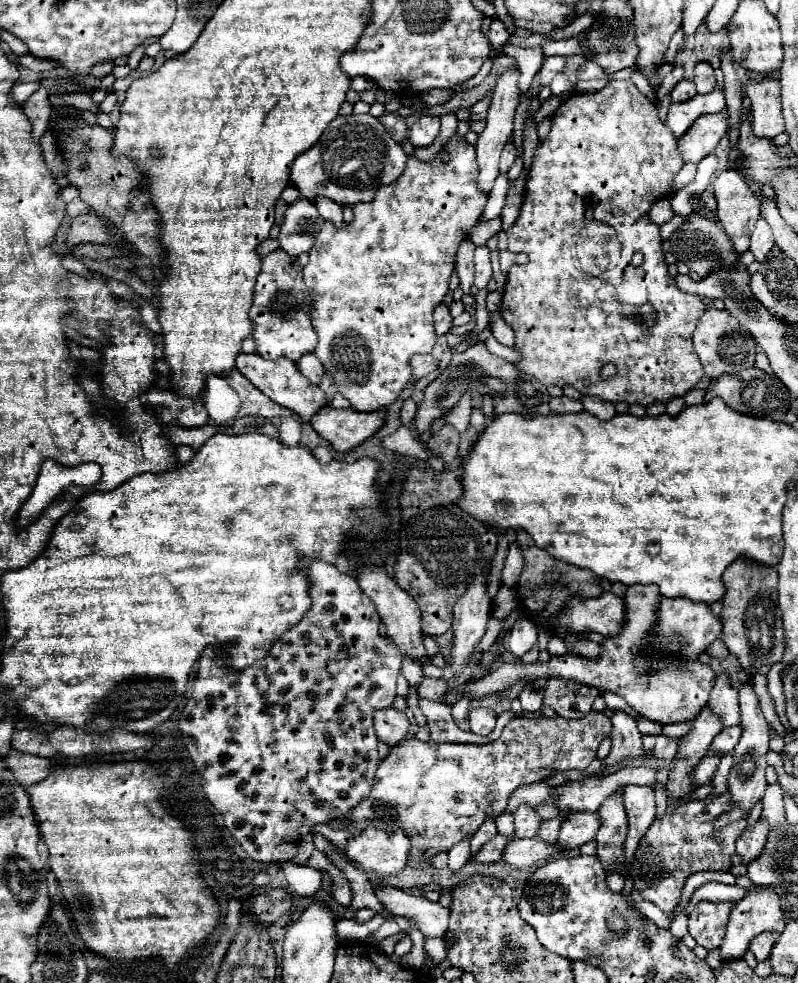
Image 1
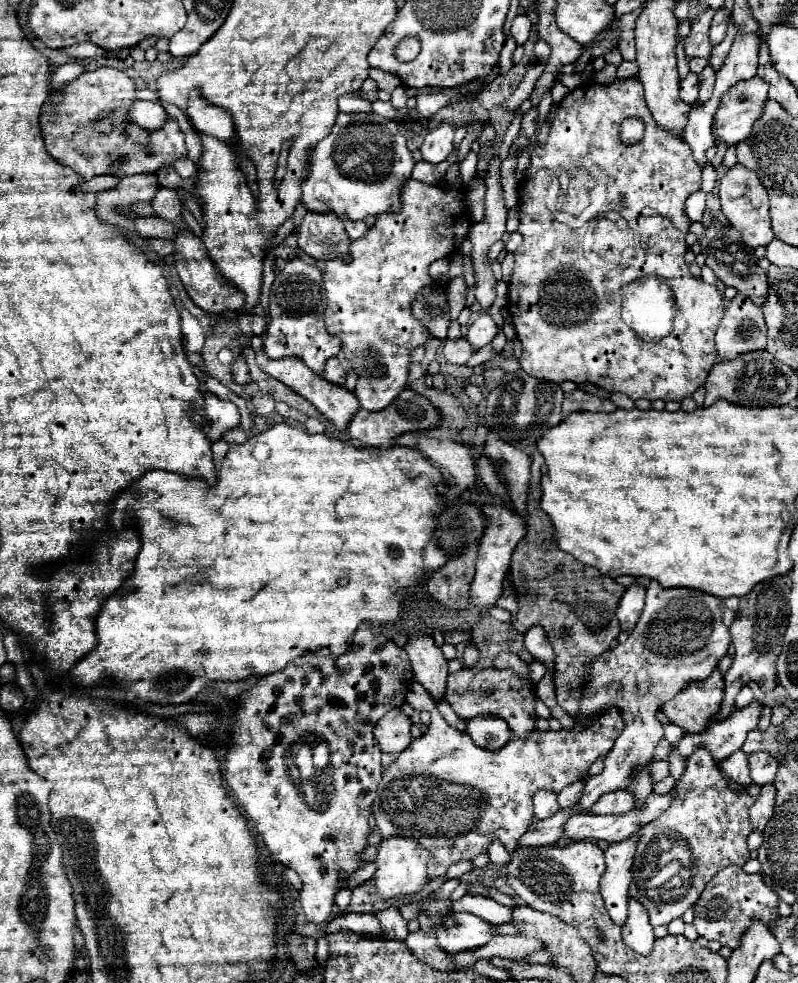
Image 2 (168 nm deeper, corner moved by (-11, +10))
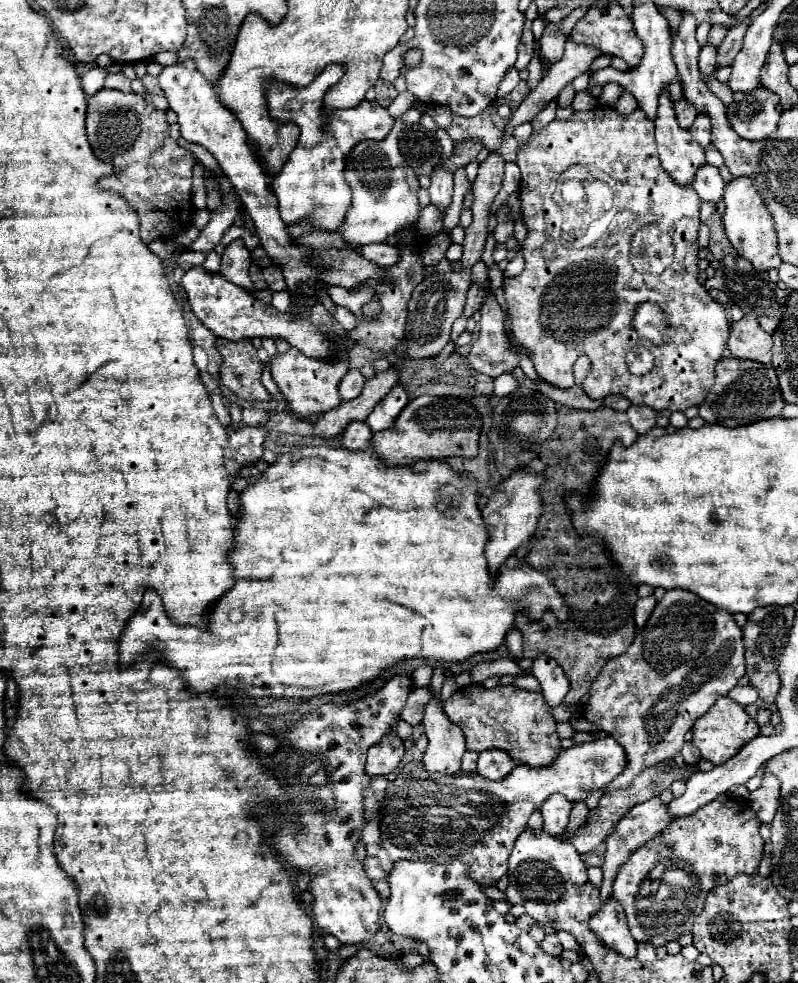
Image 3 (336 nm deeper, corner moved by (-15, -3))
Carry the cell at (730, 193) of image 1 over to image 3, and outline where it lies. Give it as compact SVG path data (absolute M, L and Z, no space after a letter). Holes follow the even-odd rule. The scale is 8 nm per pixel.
M748 177L732 179L724 187L724 207L726 207L724 209L724 229L726 229L730 243L738 251L738 255L750 261L756 271L778 269L782 265L782 259L778 255L778 237L776 237L774 221L772 221L770 211L764 205L764 199L754 189L752 179Z

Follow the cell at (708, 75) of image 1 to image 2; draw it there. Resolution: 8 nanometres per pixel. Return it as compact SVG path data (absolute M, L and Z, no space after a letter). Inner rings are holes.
M708 64L700 74L698 74L698 78L700 78L700 96L698 96L698 100L708 100L710 96L712 96L712 90L714 90L714 78L716 78L716 70Z

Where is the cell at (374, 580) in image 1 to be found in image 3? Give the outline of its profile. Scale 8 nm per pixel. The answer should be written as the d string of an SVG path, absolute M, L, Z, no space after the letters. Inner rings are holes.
M434 697L426 705L422 725L428 735L428 749L424 751L422 757L424 769L430 773L444 775L460 773L462 755L466 751L464 735L454 723L448 723L442 703L436 701Z

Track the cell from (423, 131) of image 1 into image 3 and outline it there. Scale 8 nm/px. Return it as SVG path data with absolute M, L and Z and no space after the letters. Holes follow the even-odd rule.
M436 167L430 173L432 185L428 189L432 205L444 215L452 203L452 173L446 167Z

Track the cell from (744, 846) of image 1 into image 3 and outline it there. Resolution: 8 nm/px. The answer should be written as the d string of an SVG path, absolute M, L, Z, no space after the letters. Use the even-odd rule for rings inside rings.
M766 771L762 775L760 787L750 793L750 799L748 799L750 807L754 809L754 813L762 823L770 823L778 809L778 799L780 799L780 781Z

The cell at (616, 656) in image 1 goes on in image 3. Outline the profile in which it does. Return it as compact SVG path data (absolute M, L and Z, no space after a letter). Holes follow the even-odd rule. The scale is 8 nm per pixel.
M724 697L724 699L718 699L714 703L714 707L704 717L698 719L698 723L694 725L694 741L692 743L696 745L696 749L700 751L700 755L706 761L710 761L714 765L722 765L758 735L760 735L760 727L752 717L748 717L744 707L734 703L730 697Z

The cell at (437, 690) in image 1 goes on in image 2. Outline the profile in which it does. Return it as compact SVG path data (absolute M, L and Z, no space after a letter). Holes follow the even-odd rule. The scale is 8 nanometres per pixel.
M464 668L464 670L458 670L458 672L448 676L444 698L450 702L454 712L464 720L470 720L470 718L482 716L482 714L492 714L492 716L504 718L508 722L510 730L518 738L524 738L530 730L536 728L534 726L536 712L534 712L532 682L520 678L512 670L496 670L496 668L488 668L488 670Z

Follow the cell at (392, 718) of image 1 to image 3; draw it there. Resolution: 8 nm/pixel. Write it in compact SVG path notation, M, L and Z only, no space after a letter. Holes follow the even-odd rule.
M384 735L380 743L372 745L368 749L368 761L366 761L366 775L388 775L392 773L398 763L404 757L404 745L402 739L394 735Z

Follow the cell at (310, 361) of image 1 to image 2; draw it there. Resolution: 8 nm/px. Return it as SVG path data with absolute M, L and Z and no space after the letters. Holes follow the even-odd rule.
M328 358L328 362L324 364L324 372L322 376L328 380L328 382L334 382L334 384L344 384L346 376L344 376L344 368L340 366L338 358Z

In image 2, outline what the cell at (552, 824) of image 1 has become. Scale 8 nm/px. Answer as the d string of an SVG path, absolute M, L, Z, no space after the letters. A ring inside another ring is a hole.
M658 580L648 584L646 606L636 628L628 634L626 642L616 644L596 658L590 682L584 686L584 702L580 704L578 720L614 706L626 724L606 754L604 772L586 780L580 800L568 810L588 814L602 794L626 788L632 770L652 758L658 740L664 736L656 712L664 702L672 700L686 682L708 678L708 674L718 668L720 658L730 646L728 628L732 620L734 612L724 606L722 598L690 588L664 588Z

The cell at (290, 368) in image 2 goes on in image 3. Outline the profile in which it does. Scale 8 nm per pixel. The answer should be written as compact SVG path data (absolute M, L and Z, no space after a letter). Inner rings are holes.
M352 423L352 427L348 427L348 431L344 431L342 435L342 445L352 451L370 449L372 445L370 441L372 441L372 431L366 423Z

